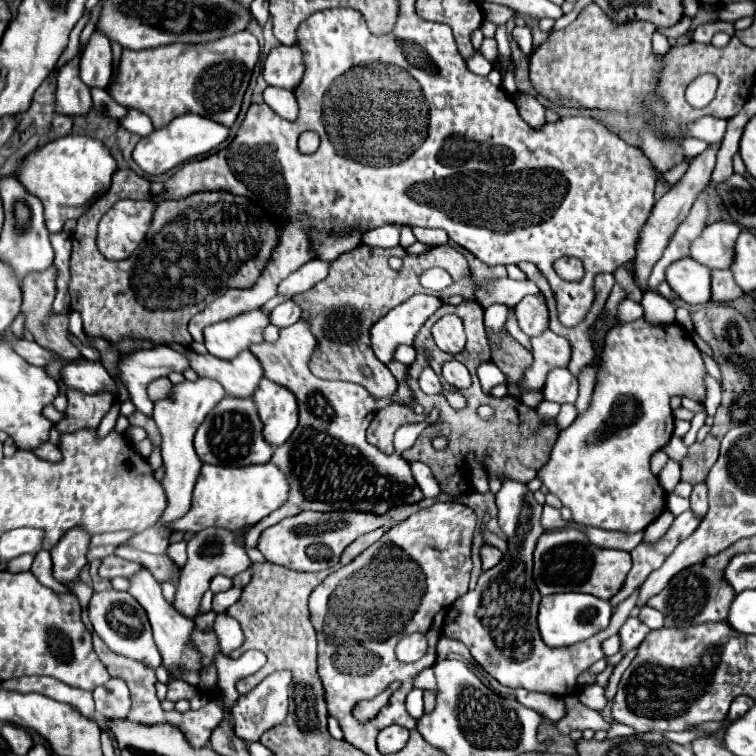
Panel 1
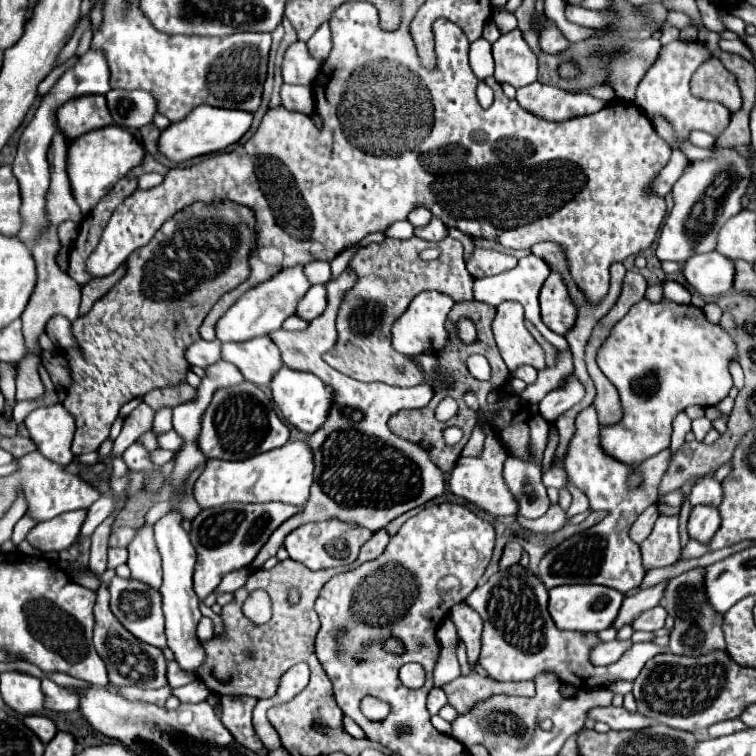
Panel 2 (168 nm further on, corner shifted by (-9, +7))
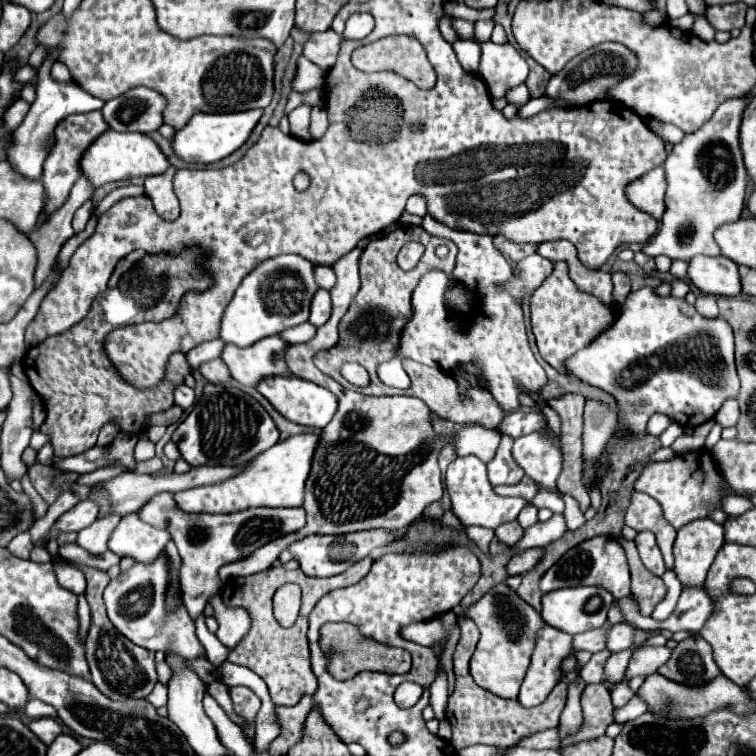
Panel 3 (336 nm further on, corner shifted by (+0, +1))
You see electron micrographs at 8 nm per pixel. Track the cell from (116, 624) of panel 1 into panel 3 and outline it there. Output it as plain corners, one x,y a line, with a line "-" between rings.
160,551
154,563
150,565
138,563
110,581
110,585
104,591
108,619
124,637
128,637
132,643
148,651
164,651
164,653
174,651
174,655
182,655
186,659
202,657
204,647
196,637
194,621
190,619
184,605
178,607
178,611
166,611
168,589
170,589
168,557
164,551

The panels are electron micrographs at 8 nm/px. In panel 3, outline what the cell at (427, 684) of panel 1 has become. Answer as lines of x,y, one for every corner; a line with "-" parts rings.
470,619
460,621
460,641
456,645
452,659
456,678
455,687
454,693
448,699
448,707
446,707
446,719
452,725
452,739
450,739
452,745
458,751
464,747
470,747
470,745
478,745
478,743
496,745
496,747
512,747
518,741
522,741
538,731
546,731
546,729
556,727
560,713
562,713
562,707
566,705
568,685
558,683
552,689
552,693
548,695
548,699
542,705
532,707
532,709
526,709
518,701
508,701
508,699
502,699
502,697
482,689
480,685
474,683
474,679
468,671
468,663
470,663
470,657
472,657
476,645
478,645
478,639
480,639
478,627

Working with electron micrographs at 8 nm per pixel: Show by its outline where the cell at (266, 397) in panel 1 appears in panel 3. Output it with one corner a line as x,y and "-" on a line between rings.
266,377
262,379
262,383
256,385
256,389
272,403
272,407
282,413
286,419
300,423
300,425
308,425
312,429
322,429
330,423
330,419
336,413
336,395
312,381
304,381
300,377

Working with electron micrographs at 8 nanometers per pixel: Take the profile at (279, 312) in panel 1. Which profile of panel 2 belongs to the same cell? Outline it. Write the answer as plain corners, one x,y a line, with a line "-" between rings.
313,285
305,295
303,301
299,301
295,315
303,317
305,321
311,321
315,317
319,317
319,313
323,313
327,305
327,297
325,297
325,285

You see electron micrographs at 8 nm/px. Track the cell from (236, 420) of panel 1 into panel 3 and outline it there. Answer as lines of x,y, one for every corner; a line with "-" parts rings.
208,383
192,411
172,433
172,441
190,465
240,465
270,449
278,441
278,429
268,411
248,393
228,383

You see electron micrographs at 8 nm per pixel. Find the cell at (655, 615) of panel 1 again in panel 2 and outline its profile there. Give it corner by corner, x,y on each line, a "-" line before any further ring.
657,605
653,609
647,609
639,615
639,619
635,619
633,623
633,629
641,629
641,631
657,631
665,625
665,619
667,619
667,611

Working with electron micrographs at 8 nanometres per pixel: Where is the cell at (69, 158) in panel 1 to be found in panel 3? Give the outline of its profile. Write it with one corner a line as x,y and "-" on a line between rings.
104,131
90,149
82,155
80,161
82,173
92,181
94,187
100,187
110,181
120,181
120,179
132,179
132,177
150,177
150,175
162,175
170,163
166,155
160,151
156,141
152,141
148,135
142,135
138,131

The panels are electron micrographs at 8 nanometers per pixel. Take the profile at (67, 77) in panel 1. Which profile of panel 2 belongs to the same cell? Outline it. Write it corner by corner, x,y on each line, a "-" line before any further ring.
83,95
61,105
57,111
57,123
69,139
75,139
87,131
111,125
113,119
103,95

